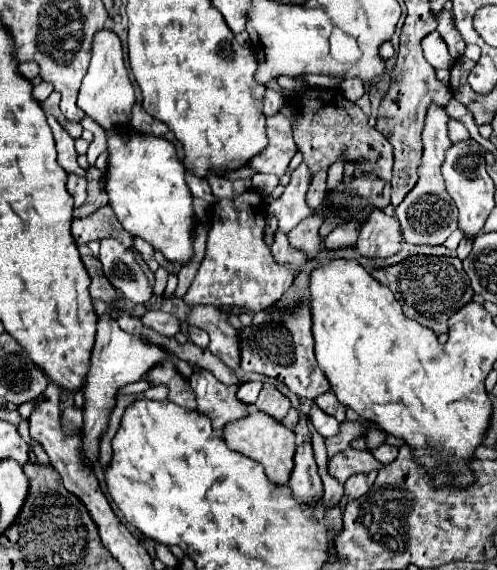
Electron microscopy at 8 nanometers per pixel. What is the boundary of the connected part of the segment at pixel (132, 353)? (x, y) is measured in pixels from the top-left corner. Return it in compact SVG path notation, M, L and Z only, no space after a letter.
M109 309L103 315L99 315L97 319L97 335L95 335L95 345L91 351L91 367L87 373L87 385L85 385L85 407L83 407L83 421L85 421L85 429L83 429L83 453L87 457L89 463L95 461L97 453L99 453L99 437L107 427L107 419L109 413L115 405L115 393L119 387L139 381L153 365L171 359L173 365L185 373L185 377L189 377L193 371L185 361L179 361L177 357L169 355L169 351L165 351L159 345L147 345L143 343L139 337L133 337L125 331L119 329L115 317L115 313Z

